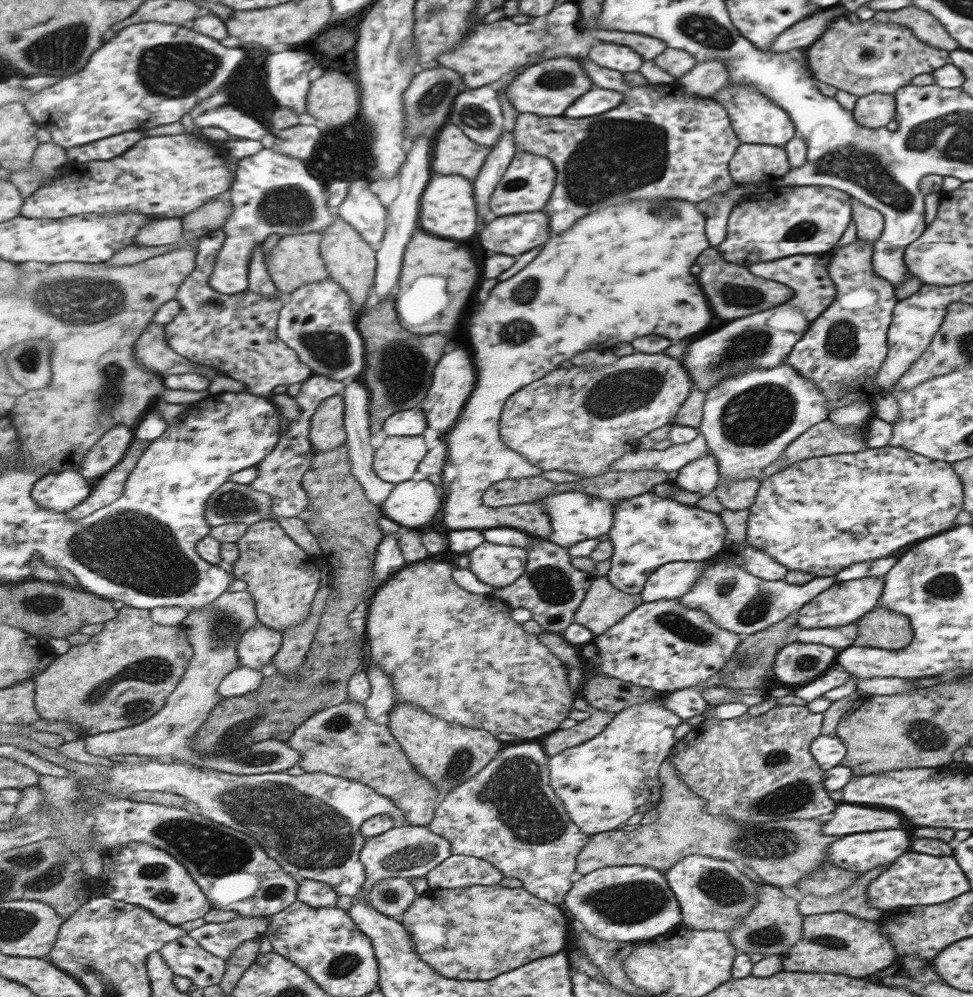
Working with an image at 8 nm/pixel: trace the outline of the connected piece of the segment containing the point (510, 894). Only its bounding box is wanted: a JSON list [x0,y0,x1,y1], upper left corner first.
[401,886,570,980]

